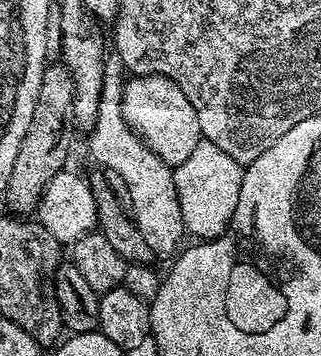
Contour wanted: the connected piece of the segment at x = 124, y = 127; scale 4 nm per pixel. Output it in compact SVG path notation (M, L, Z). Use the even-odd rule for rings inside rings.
M114 64L106 67L106 79L102 82L102 99L98 105L98 119L94 121L89 131L90 154L99 162L99 167L117 171L125 181L129 195L132 196L131 215L136 228L140 228L140 236L144 236L148 248L152 248L155 256L170 253L173 255L183 245L182 238L184 239L174 171L164 164L164 160L160 160L160 156L156 156L156 152L149 150L142 137L124 120L122 115L124 78L118 75L117 69L119 70L119 67Z

